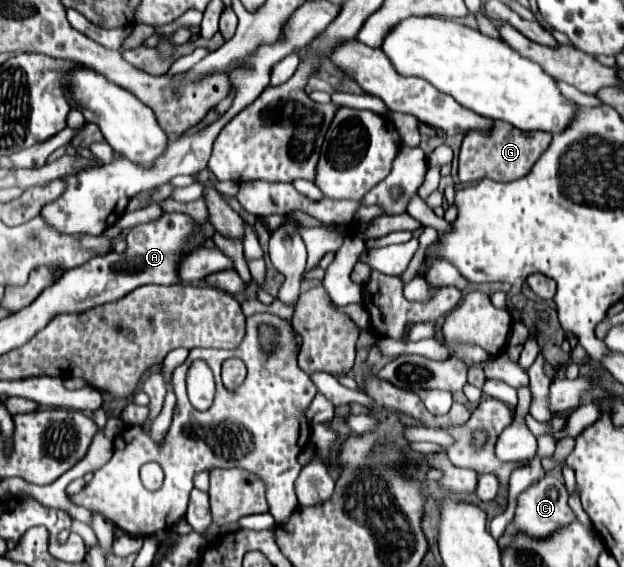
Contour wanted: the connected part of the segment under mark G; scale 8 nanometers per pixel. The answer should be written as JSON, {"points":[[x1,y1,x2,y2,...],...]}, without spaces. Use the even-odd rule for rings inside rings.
{"points":[[496,122,492,128,492,134,484,136,482,132,468,132,464,136,462,148,460,148,460,164,458,164,458,178,462,184,478,182,484,178,496,180,496,182,510,182,526,176,534,162,540,158,540,154,550,146,552,136,546,132,522,132,516,130,508,122]]}

